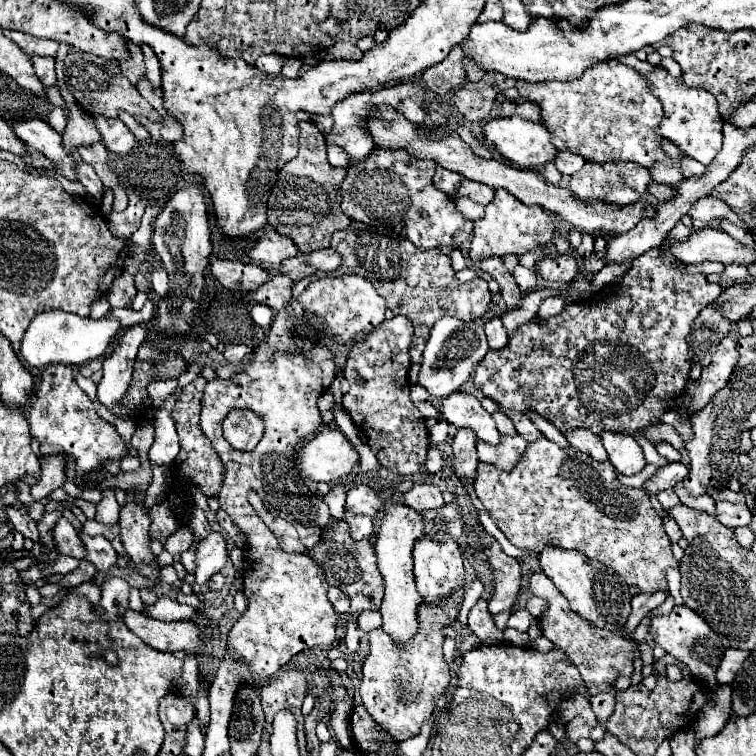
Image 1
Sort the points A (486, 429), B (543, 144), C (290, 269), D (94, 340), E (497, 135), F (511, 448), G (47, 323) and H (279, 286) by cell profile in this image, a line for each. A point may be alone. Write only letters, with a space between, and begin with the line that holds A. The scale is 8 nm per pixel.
A
B E
C
D G
F
H

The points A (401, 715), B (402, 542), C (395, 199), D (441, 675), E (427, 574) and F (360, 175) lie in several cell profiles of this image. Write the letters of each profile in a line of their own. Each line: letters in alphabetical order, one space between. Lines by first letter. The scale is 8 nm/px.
A D
B
C F
E

